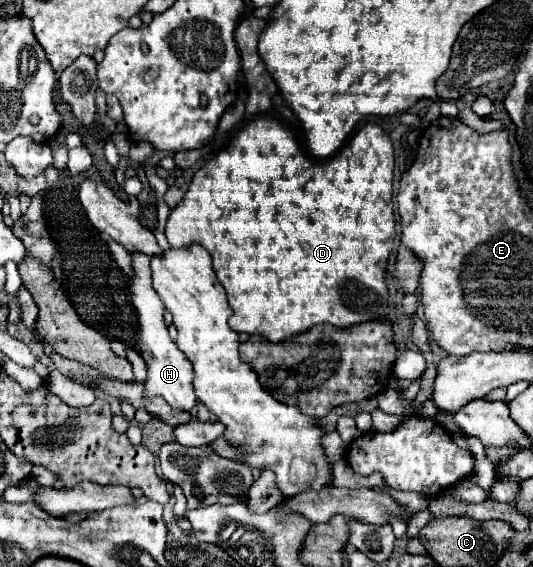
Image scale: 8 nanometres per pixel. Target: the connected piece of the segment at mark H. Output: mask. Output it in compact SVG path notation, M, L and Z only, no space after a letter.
M133 253L133 269L135 279L131 283L131 295L133 305L139 315L139 349L147 363L149 377L145 381L145 393L147 395L161 395L171 407L191 411L197 405L197 397L193 393L193 367L185 353L171 341L167 325L163 321L163 303L155 289L151 287L151 269L149 269L149 255Z

